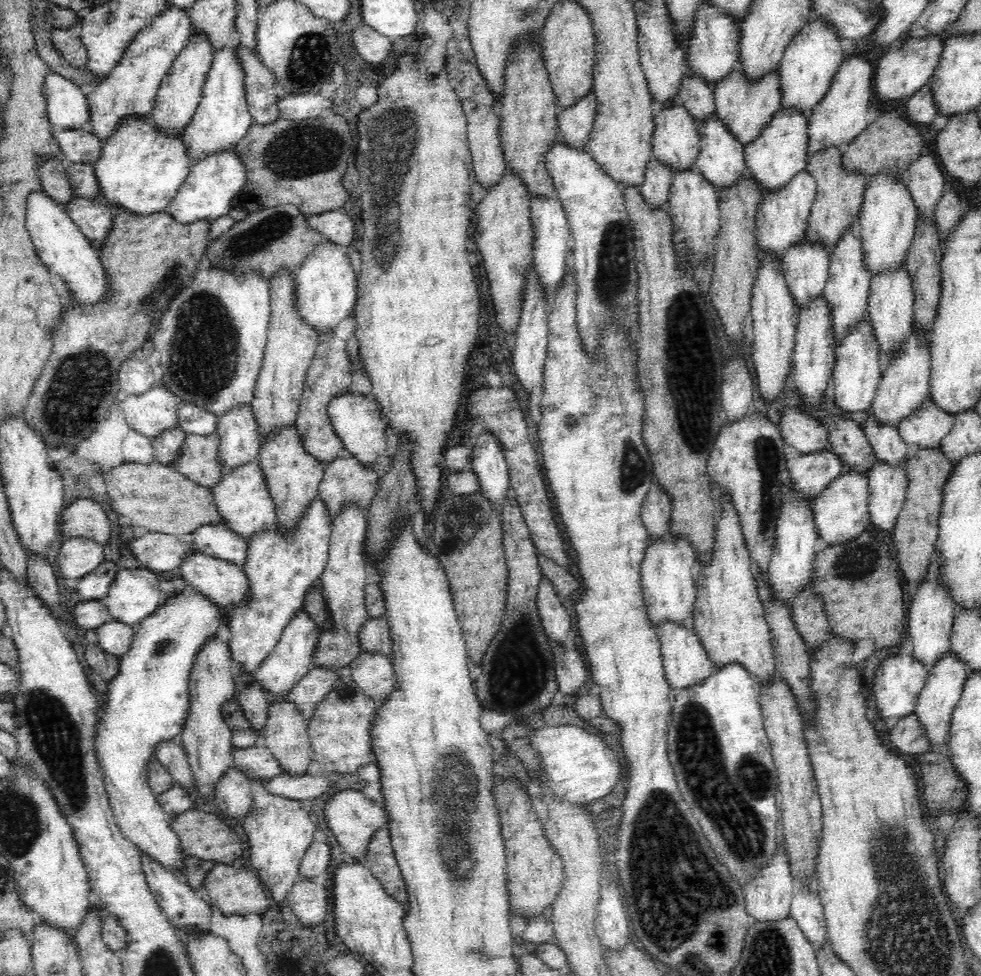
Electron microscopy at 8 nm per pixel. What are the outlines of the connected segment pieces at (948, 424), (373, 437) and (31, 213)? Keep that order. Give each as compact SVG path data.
M928 395L908 416L899 422L900 437L916 448L936 447L952 428L955 414L940 407Z
M344 394L340 398L335 398L328 408L328 415L331 416L334 431L338 433L342 442L342 448L350 452L362 463L378 466L378 456L388 455L388 446L386 445L386 423L387 420L383 418L379 406L374 400L369 400L368 397Z
M34 192L28 196L25 228L38 257L62 278L78 307L102 304L114 294L107 271L100 261L99 250L92 247L90 240L77 228L66 210L58 207L44 192Z

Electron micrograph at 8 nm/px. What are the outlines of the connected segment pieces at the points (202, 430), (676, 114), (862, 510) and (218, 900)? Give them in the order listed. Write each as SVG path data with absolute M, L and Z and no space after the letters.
M182 400L178 408L180 429L186 434L207 435L217 432L218 415L188 400Z
M679 96L673 97L655 107L654 130L651 143L653 144L652 154L658 160L666 161L672 165L672 170L694 167L697 154L699 153L700 133L698 119L684 105Z
M856 468L844 469L822 492L813 498L816 527L828 545L846 542L871 526L868 510L869 474Z
M216 863L216 866L208 873L204 881L210 902L213 909L219 908L225 916L246 916L246 914L266 914L268 908L271 907L271 900L268 899L268 892L262 884L261 878L244 868L241 864L229 865L224 863Z

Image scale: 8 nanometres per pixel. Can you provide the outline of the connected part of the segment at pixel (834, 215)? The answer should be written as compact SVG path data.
M839 144L828 145L813 152L807 160L806 170L815 176L817 193L814 197L806 236L813 241L824 240L830 254L838 238L848 232L848 228L859 222L864 188L868 178L858 169L847 169L843 165L843 147Z

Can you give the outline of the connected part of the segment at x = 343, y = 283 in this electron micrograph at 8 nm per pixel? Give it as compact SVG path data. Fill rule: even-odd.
M325 239L316 244L296 270L296 301L300 313L308 323L316 327L319 334L330 327L335 328L354 312L358 298L359 273L356 273L347 253L347 247Z

